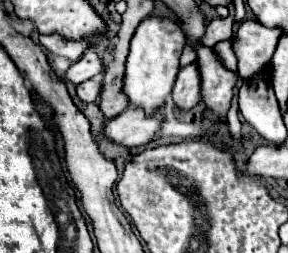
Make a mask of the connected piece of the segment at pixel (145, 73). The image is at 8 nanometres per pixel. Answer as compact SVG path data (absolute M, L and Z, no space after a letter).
M148 17L142 21L142 25L138 25L130 43L124 85L122 85L122 93L128 97L130 107L140 107L146 115L154 115L166 103L180 69L178 59L182 55L184 45L186 37L182 35L178 23L172 19Z

